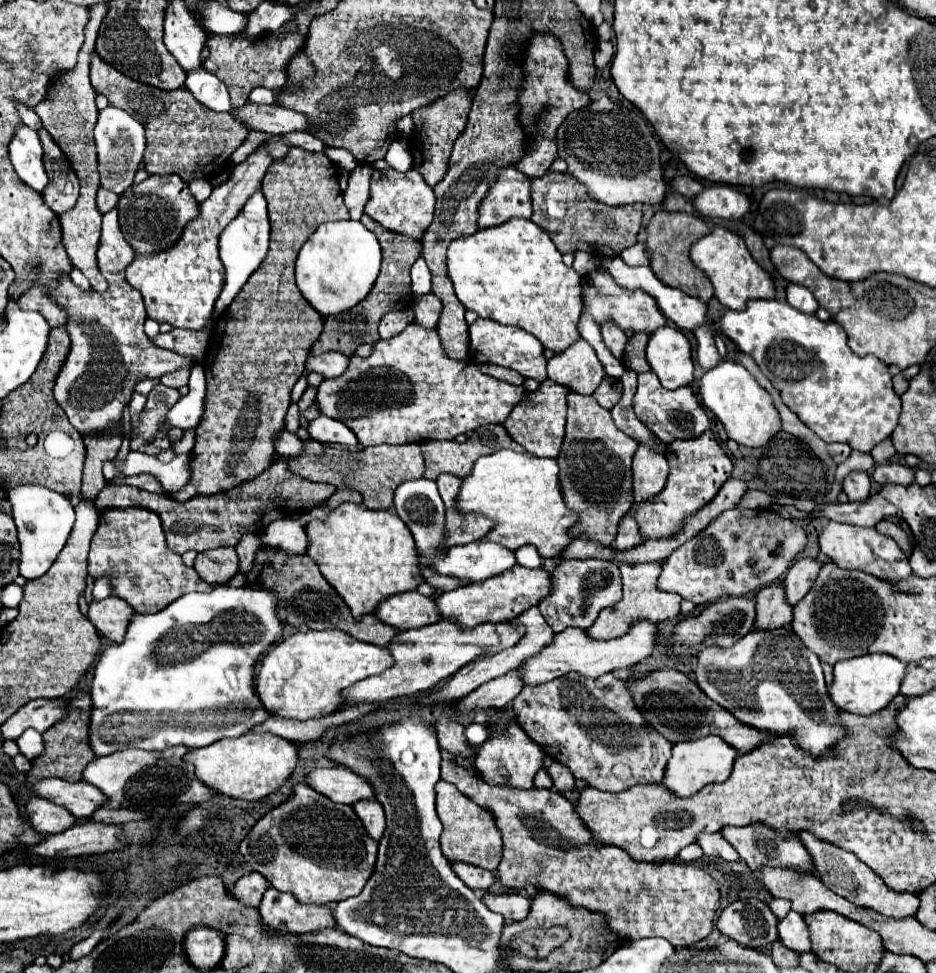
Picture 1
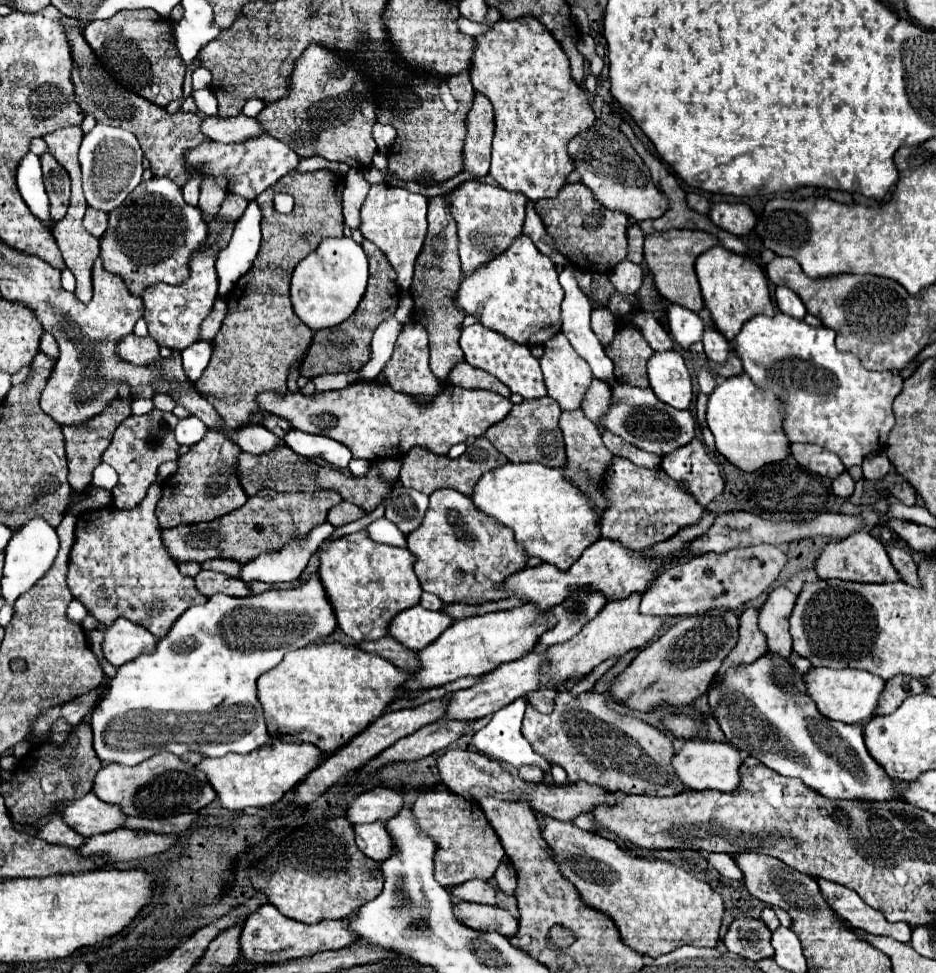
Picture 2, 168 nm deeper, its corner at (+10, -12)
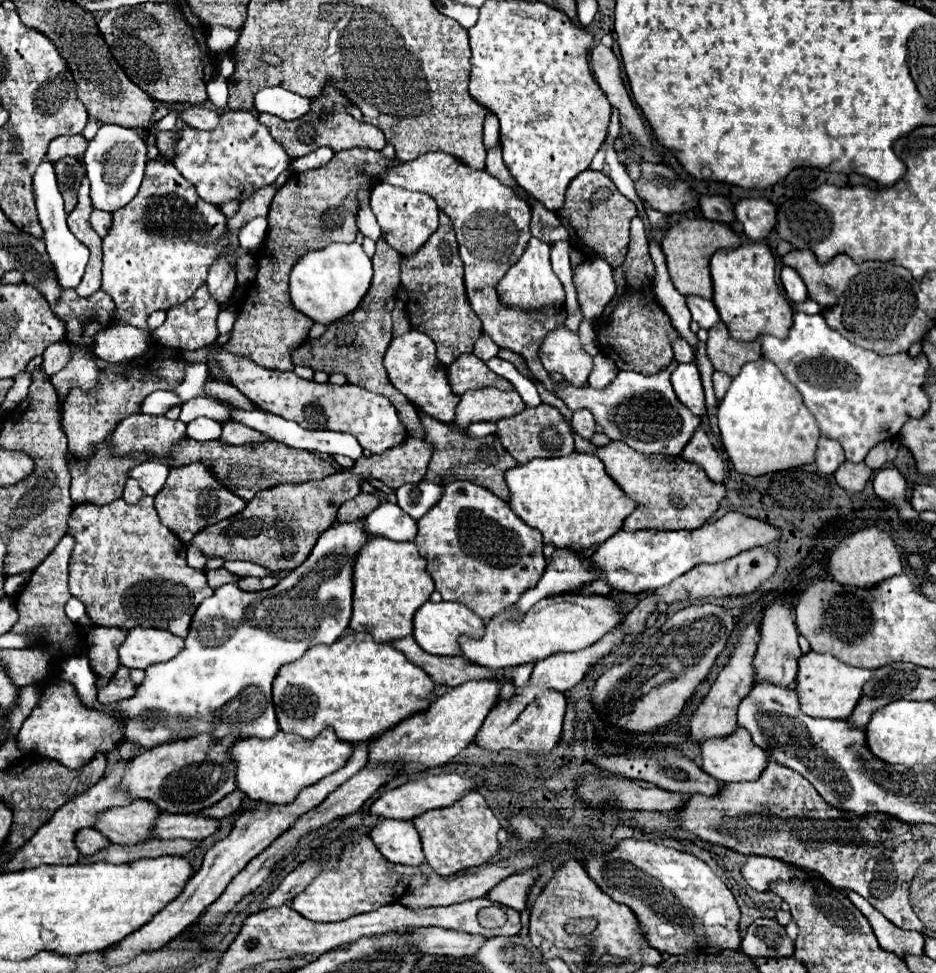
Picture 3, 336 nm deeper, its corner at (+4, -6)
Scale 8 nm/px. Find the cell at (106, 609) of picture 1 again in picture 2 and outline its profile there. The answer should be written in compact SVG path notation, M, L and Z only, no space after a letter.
M118 619L110 627L104 629L106 639L102 643L104 657L114 667L122 667L122 663L128 663L128 659L136 659L142 653L154 651L158 645L158 639L150 635L142 625L130 623L128 619Z

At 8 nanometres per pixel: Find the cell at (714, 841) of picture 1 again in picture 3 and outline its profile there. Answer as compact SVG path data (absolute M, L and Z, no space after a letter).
M748 855L740 871L742 871L742 877L748 881L748 885L756 891L766 891L770 881L794 877L794 871L790 871L790 867L786 867L778 859L760 857L760 855Z

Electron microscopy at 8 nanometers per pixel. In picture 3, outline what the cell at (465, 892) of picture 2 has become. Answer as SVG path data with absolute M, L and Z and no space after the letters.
M518 873L518 875L510 875L506 879L502 879L498 885L494 885L486 897L494 903L502 903L506 907L512 907L516 911L524 909L526 903L526 893L528 887L534 883L534 873Z

